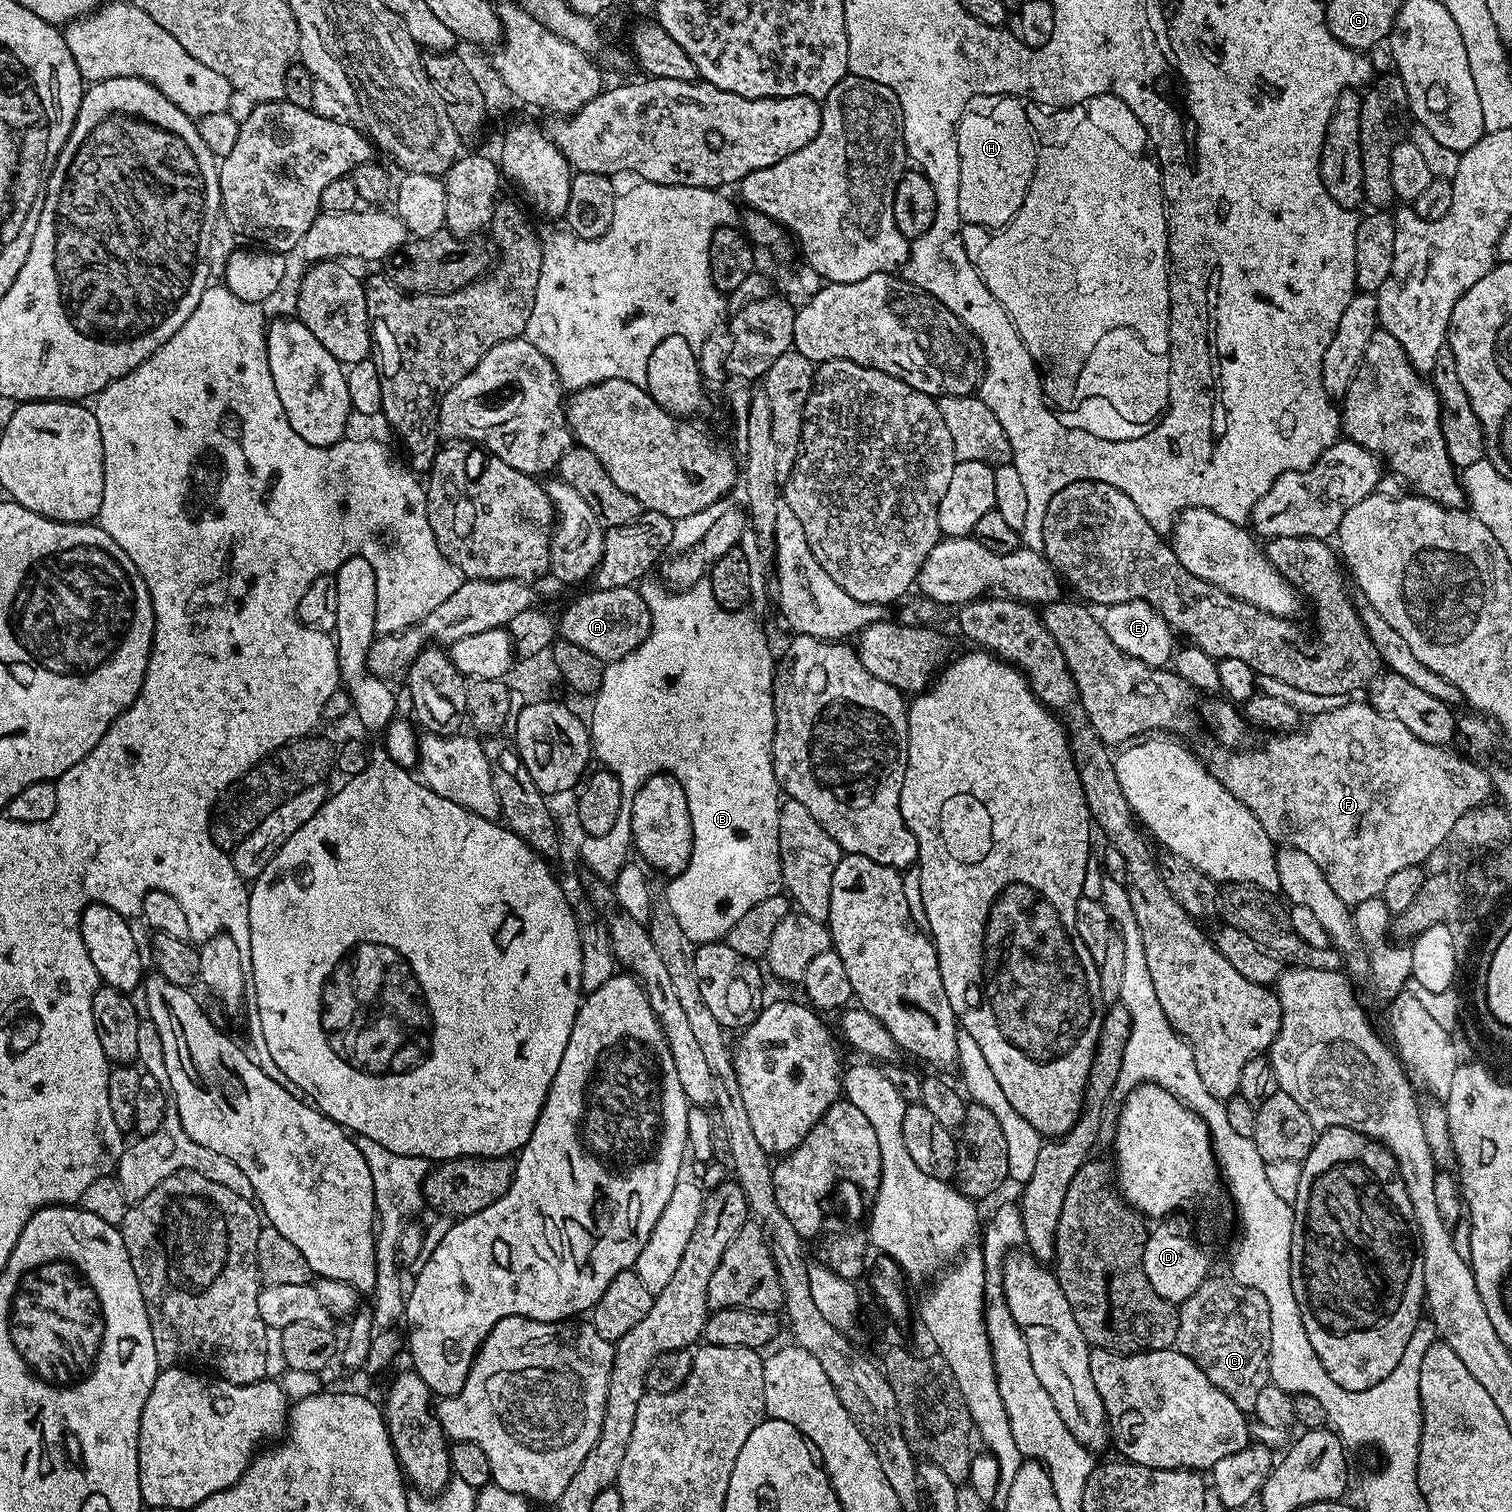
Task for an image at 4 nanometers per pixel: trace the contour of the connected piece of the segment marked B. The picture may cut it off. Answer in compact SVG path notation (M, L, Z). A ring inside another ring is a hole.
M702 579L684 591L669 590L663 583L639 585L640 597L646 602L650 610L652 629L642 642L642 646L635 648L626 658L605 663L600 687L594 693L596 701L592 704L592 720L590 719L590 735L592 737L592 751L595 759L601 760L603 767L618 778L622 786L622 806L631 809L632 797L651 776L667 774L673 776L682 786L686 794L686 802L690 810L692 823L692 853L686 870L667 881L666 894L663 898L665 906L673 912L686 932L688 939L694 945L710 944L724 938L735 923L746 914L751 907L764 899L777 895L782 888L780 874L780 843L778 842L778 822L780 818L781 801L778 796L778 785L774 766L772 765L772 739L776 733L776 719L774 718L774 698L772 697L772 682L774 677L774 652L768 645L768 636L764 628L751 616L751 611L727 612L714 598L712 587L707 579Z

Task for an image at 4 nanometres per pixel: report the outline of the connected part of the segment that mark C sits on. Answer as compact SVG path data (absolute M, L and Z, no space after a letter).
M1209 1275L1202 1286L1179 1305L1178 1338L1174 1347L1186 1354L1234 1406L1251 1414L1262 1386L1270 1382L1270 1306L1266 1306L1266 1298L1258 1289L1242 1286L1242 1282L1231 1275L1216 1275Z

